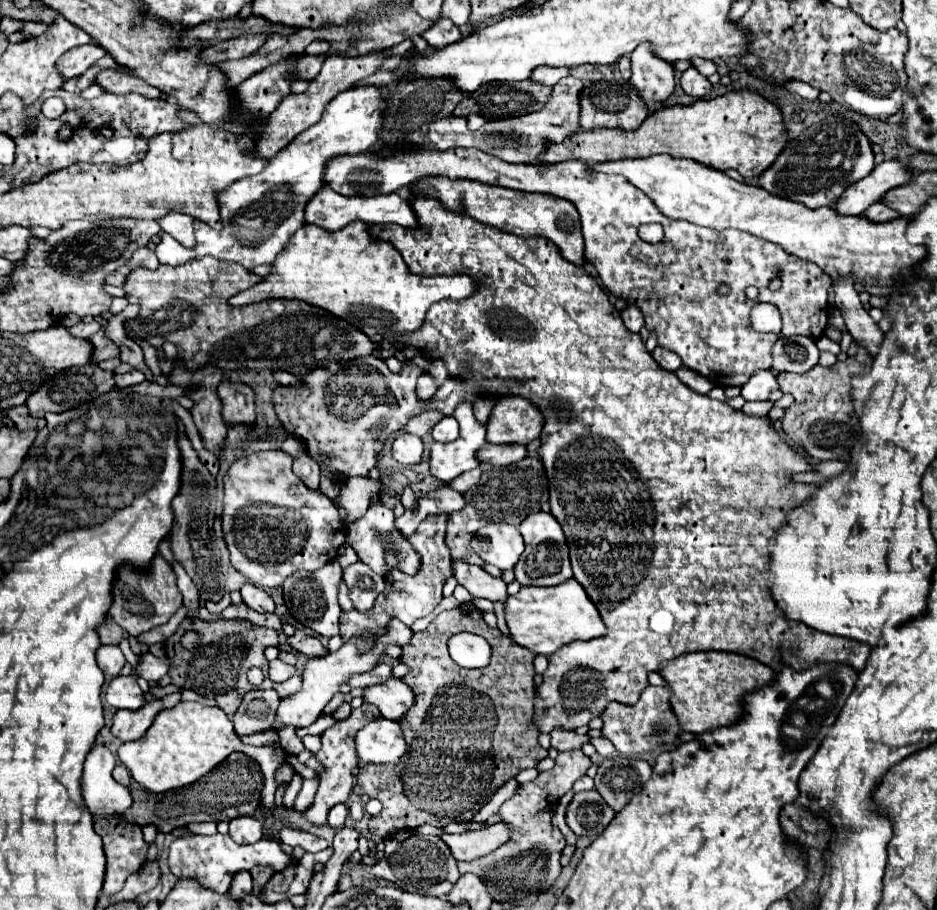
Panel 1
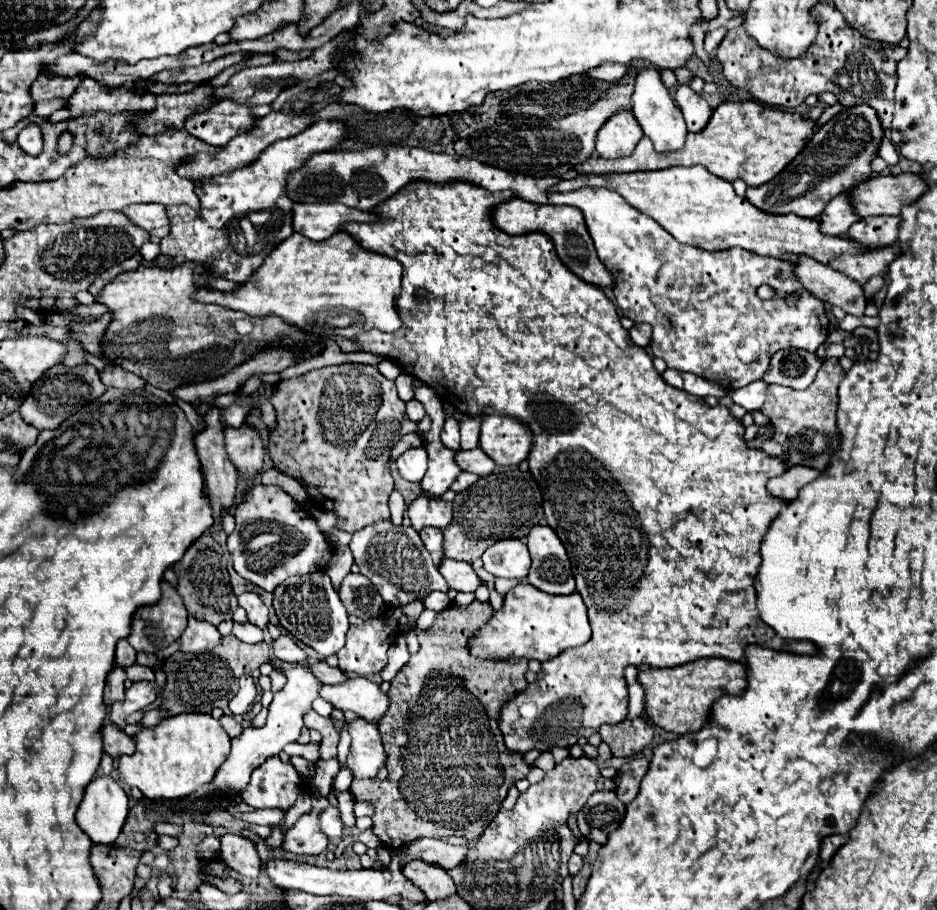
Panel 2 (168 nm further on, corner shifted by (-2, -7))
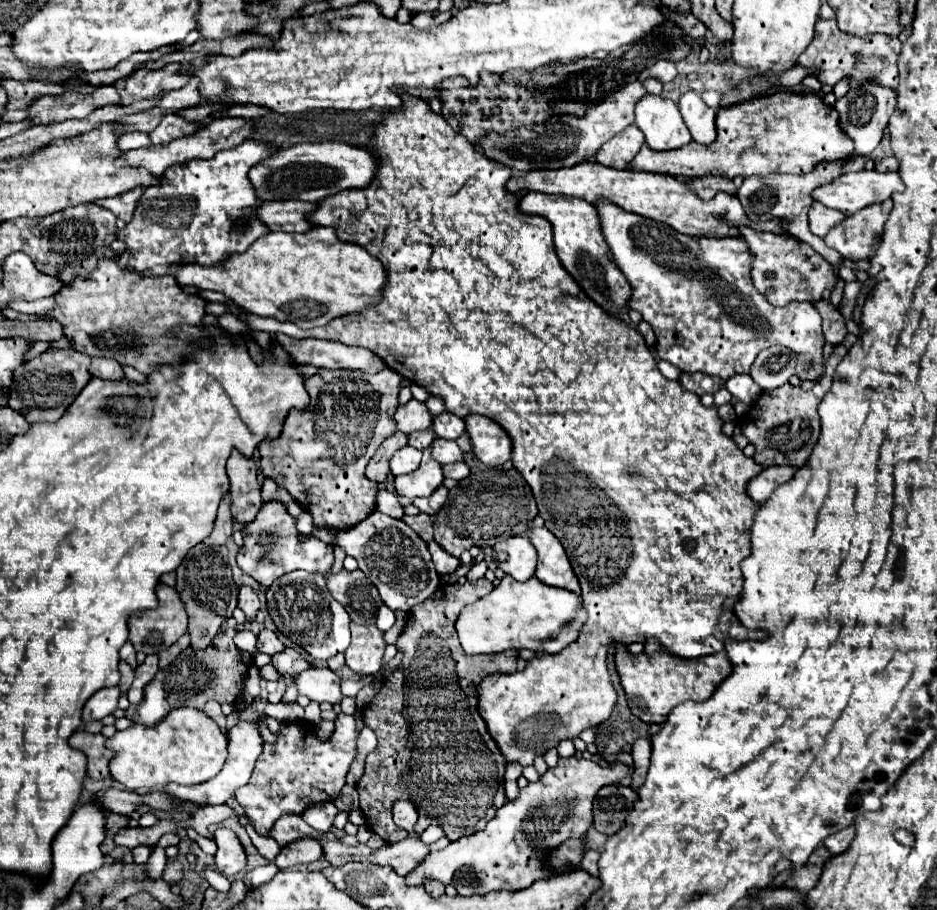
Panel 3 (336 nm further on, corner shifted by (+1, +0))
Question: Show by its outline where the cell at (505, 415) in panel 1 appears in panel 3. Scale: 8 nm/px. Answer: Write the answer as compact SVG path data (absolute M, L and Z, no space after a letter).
M467 415L465 425L471 435L475 457L487 467L501 467L511 459L513 441L501 425L483 415Z

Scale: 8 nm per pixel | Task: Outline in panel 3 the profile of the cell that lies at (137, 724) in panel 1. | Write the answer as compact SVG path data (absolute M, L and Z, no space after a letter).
M83 729L75 731L69 737L69 745L75 749L81 749L87 755L87 773L93 779L101 779L109 775L109 761L115 757L115 753L107 749L105 743L107 743L107 737L103 737L101 733L93 735Z

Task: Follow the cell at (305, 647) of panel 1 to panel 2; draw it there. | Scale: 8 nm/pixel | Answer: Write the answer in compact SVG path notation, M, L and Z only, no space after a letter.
M280 636L272 642L272 654L276 660L292 662L292 664L302 664L306 660L304 650L298 648L288 636Z

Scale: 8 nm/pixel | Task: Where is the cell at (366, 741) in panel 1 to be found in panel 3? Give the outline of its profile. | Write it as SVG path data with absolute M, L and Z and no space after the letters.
M345 713L335 719L335 731L329 741L319 741L315 731L309 731L305 723L283 721L281 735L275 743L265 743L249 783L235 793L245 815L253 821L255 831L265 835L279 815L287 811L303 813L309 803L333 801L345 785L345 775L357 757L357 735L355 717Z

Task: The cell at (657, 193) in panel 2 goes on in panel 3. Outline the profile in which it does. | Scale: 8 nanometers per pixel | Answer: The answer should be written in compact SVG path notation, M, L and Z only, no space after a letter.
M585 161L569 169L543 169L543 171L531 171L523 177L511 177L507 183L507 189L511 193L517 191L537 191L537 193L555 193L555 195L571 195L571 197L581 197L589 203L595 203L597 199L609 199L615 205L639 213L643 217L661 221L671 225L675 231L689 235L689 237L736 237L739 235L738 229L733 227L751 226L757 231L773 231L781 235L789 235L783 229L783 221L771 219L762 223L753 223L745 215L741 201L737 195L719 191L713 199L701 199L695 191L689 187L689 179L675 177L675 175L665 175L665 173L647 173L647 171L633 171L633 169L615 169L615 167L605 167L597 161Z

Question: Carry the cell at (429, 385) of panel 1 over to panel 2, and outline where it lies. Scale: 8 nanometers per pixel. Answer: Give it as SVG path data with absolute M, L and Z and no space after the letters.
M410 400L406 404L406 416L414 422L420 422L424 418L424 406L418 402L418 400Z

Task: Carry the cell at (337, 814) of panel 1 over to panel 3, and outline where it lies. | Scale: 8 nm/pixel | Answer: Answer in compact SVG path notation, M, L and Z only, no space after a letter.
M323 801L319 805L311 805L309 809L303 811L303 819L317 831L329 831L333 827L335 815L339 813L339 809L335 807L333 801Z

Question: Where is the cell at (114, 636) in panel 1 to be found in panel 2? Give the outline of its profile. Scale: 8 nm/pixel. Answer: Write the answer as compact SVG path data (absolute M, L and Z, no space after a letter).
M120 640L116 646L116 664L128 668L134 662L136 662L136 650L126 640Z

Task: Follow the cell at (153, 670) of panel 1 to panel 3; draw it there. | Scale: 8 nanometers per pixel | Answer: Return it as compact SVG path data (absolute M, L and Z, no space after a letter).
M125 661L119 663L119 669L121 669L121 681L119 681L119 687L121 687L121 693L127 691L135 679L135 669L131 665L127 665Z

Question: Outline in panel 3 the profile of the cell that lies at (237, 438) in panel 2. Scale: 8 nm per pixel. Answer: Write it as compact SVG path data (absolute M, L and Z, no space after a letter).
M233 449L227 461L227 475L231 481L231 513L239 523L249 523L257 515L263 499L257 481L257 461L255 457L245 457Z

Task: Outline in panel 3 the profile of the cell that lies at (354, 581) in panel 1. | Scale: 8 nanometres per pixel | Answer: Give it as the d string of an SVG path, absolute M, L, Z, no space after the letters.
M339 571L337 575L327 577L327 587L331 595L347 609L353 623L373 623L379 605L383 605L375 585L367 579L365 573L357 571Z

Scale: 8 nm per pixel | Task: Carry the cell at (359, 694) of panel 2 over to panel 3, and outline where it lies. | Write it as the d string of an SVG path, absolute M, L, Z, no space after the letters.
M311 667L293 679L297 683L299 693L307 695L311 701L317 701L317 703L329 701L331 705L335 705L343 699L341 679L331 669Z

